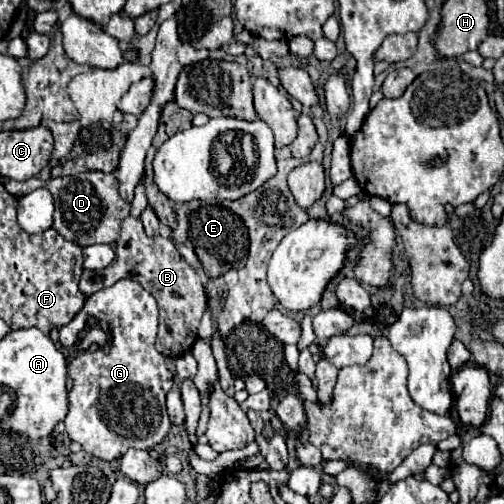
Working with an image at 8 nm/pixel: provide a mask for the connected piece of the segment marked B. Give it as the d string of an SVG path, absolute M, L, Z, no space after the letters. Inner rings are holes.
M129 215L121 223L121 235L115 243L115 259L103 271L83 271L79 289L85 297L95 295L95 291L115 285L119 279L135 279L145 291L149 291L159 305L159 333L155 349L165 357L181 357L193 349L197 341L197 327L201 323L203 311L207 309L205 287L197 271L181 257L171 239L161 235L149 237L137 217Z

